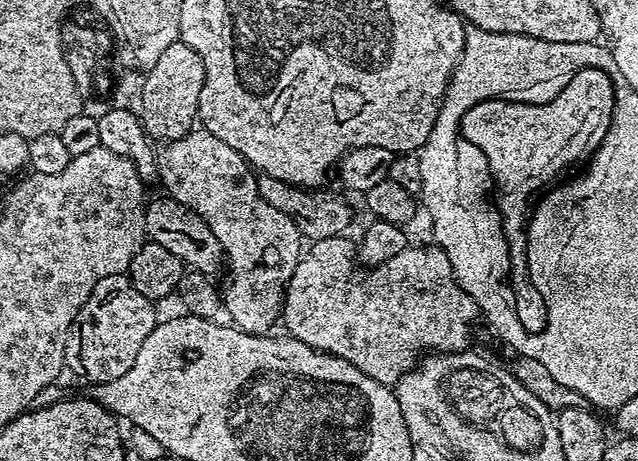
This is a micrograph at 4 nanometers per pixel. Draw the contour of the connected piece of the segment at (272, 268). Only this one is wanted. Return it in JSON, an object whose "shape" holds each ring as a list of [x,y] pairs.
{"shape":[[[193,131],[187,133],[182,139],[177,141],[167,142],[159,150],[158,153],[158,177],[162,182],[164,180],[163,192],[174,198],[178,203],[182,203],[186,207],[190,207],[204,222],[210,227],[210,231],[214,231],[214,235],[218,239],[220,248],[224,251],[224,261],[226,262],[226,269],[228,265],[228,282],[223,282],[222,285],[222,309],[226,314],[228,313],[227,320],[231,322],[235,328],[239,329],[241,333],[259,333],[261,335],[267,334],[268,329],[272,324],[279,322],[282,317],[282,306],[284,304],[284,290],[288,287],[288,281],[294,275],[294,267],[299,263],[302,256],[302,238],[298,227],[290,218],[284,213],[278,211],[278,207],[270,207],[270,203],[266,203],[266,199],[260,197],[260,187],[255,180],[251,181],[250,178],[244,177],[250,173],[250,166],[244,160],[242,155],[238,155],[238,151],[234,151],[234,147],[226,147],[226,143],[222,143],[222,139],[218,139],[214,135],[210,135],[207,131]]]}

